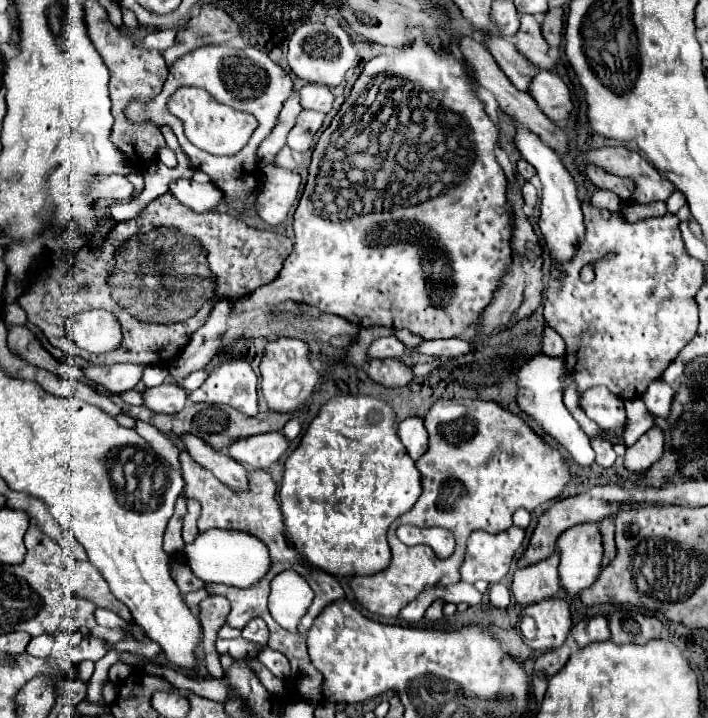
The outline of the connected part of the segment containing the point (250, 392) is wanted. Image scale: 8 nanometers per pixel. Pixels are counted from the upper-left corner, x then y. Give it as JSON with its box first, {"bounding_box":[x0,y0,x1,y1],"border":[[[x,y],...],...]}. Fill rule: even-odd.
{"bounding_box":[189,358,259,416],"border":[[[231,358],[213,368],[201,388],[189,394],[191,402],[229,404],[239,412],[253,416],[259,412],[257,374],[243,358]]]}

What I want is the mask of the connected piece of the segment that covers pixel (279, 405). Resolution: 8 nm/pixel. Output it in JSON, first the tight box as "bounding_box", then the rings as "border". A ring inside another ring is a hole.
{"bounding_box":[261,338,319,412],"border":[[[277,338],[265,346],[265,354],[261,360],[261,390],[267,400],[269,410],[275,412],[295,412],[305,406],[311,398],[315,384],[319,382],[319,372],[313,368],[309,360],[309,348],[303,340],[295,338]]]}

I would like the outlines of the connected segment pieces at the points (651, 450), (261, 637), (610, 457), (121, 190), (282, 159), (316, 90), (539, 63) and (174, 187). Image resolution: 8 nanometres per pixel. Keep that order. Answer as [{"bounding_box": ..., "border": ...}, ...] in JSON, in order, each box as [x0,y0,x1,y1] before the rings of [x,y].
[{"bounding_box":[625,428,663,472],"border":[[[659,428],[647,430],[633,446],[625,452],[625,468],[629,472],[643,472],[661,456],[661,444],[663,444],[663,432]]]},{"bounding_box":[241,618,269,644],"border":[[[253,618],[253,620],[241,630],[241,636],[243,636],[245,640],[257,642],[257,644],[265,644],[267,638],[269,638],[269,630],[267,630],[267,624],[265,624],[261,618]]]},{"bounding_box":[591,440,617,468],"border":[[[591,440],[591,444],[593,444],[593,450],[595,450],[595,454],[597,454],[595,462],[597,462],[599,466],[603,466],[603,468],[613,466],[613,462],[615,462],[615,458],[617,458],[617,454],[613,452],[613,444],[607,442],[607,440]]]},{"bounding_box":[93,176,135,200],"border":[[[107,176],[93,182],[93,200],[115,198],[115,200],[133,200],[135,186],[125,176]]]},{"bounding_box":[275,145,296,170],"border":[[[285,145],[281,151],[277,154],[275,164],[289,170],[294,170],[296,168],[296,163],[292,155],[292,151],[289,146]]]},{"bounding_box":[299,84,333,114],"border":[[[305,84],[299,90],[299,98],[301,98],[303,108],[319,110],[325,114],[331,110],[331,104],[333,104],[333,94],[329,86],[323,86],[323,84]]]},{"bounding_box":[517,14,553,68],"border":[[[521,14],[521,26],[517,30],[517,50],[537,68],[551,68],[553,60],[547,56],[549,46],[545,44],[543,36],[541,36],[541,26],[539,22],[529,16],[529,14]]]},{"bounding_box":[169,178,223,212],"border":[[[187,178],[173,180],[169,184],[169,194],[195,212],[211,212],[223,200],[223,192],[215,184],[211,184],[211,182],[199,184],[193,178],[191,180],[187,180]]]}]

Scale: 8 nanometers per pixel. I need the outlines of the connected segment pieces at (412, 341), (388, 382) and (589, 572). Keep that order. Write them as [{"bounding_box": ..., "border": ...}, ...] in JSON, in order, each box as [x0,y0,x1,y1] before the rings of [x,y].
[{"bounding_box":[394,329,423,350],"border":[[[396,329],[394,330],[394,335],[410,350],[414,350],[419,347],[423,342],[423,339],[420,336],[411,333],[407,329]]]},{"bounding_box":[367,358,413,388],"border":[[[385,358],[385,360],[371,360],[367,374],[371,380],[377,384],[383,384],[387,388],[395,386],[405,386],[411,382],[413,372],[409,366],[405,366],[401,360],[395,358]]]},{"bounding_box":[557,524,603,596],"border":[[[579,524],[565,530],[557,538],[557,554],[559,554],[559,580],[563,590],[571,596],[577,596],[585,588],[591,588],[601,574],[601,556],[603,556],[601,534],[597,524]]]}]

